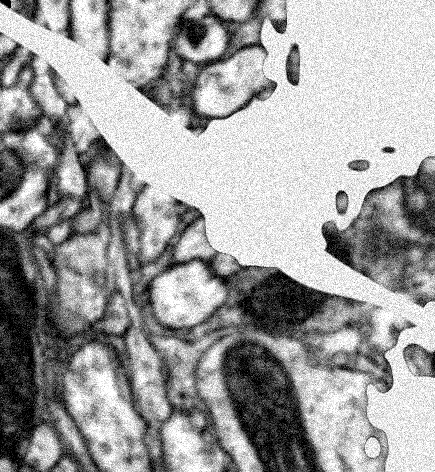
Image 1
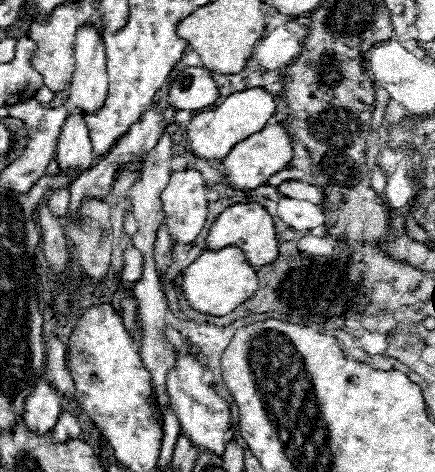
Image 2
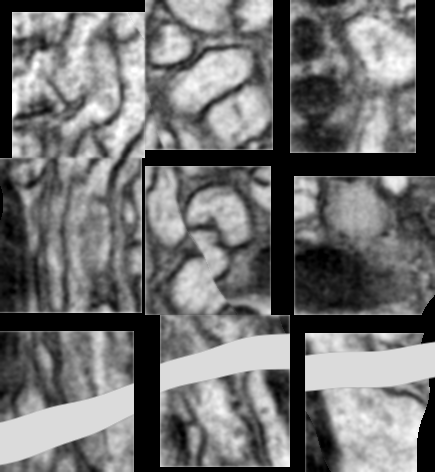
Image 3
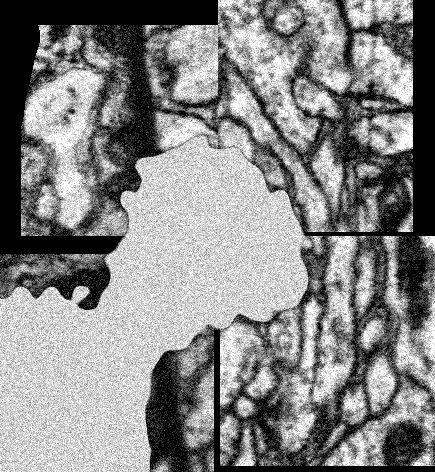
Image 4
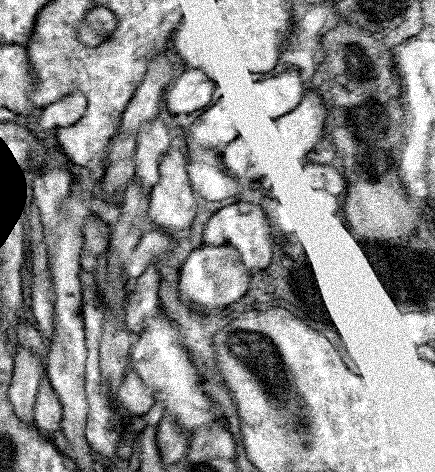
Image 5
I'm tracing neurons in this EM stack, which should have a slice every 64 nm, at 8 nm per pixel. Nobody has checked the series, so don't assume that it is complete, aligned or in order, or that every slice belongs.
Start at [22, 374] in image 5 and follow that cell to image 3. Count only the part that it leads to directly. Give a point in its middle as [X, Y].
[32, 404]

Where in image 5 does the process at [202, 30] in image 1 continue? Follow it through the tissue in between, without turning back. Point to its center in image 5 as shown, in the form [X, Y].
[194, 91]

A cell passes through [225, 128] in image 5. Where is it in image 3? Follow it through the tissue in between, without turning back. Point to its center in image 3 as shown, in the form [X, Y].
[220, 71]

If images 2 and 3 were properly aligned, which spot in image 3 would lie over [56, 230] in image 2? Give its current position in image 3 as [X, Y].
[56, 229]

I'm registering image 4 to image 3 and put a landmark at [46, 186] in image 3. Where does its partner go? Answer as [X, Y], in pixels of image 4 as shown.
[352, 185]

